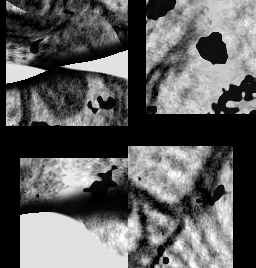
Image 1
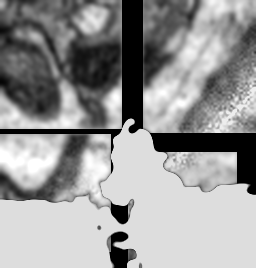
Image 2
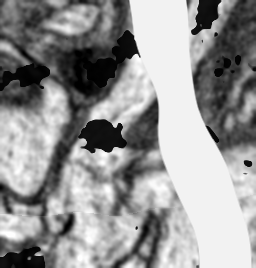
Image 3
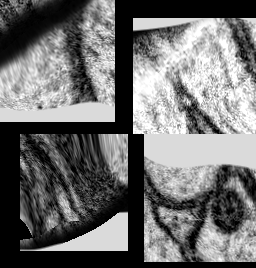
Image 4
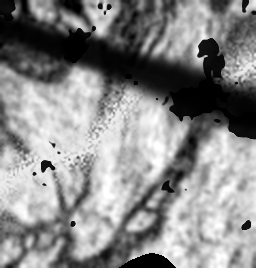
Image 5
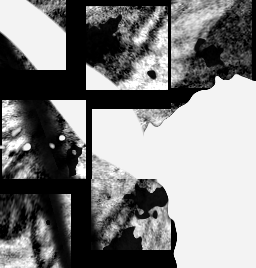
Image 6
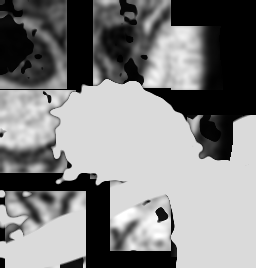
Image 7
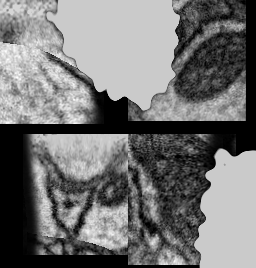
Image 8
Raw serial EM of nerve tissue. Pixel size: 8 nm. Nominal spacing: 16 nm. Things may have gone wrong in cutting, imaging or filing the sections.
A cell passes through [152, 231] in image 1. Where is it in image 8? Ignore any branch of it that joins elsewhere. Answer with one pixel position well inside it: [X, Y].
[69, 203]

